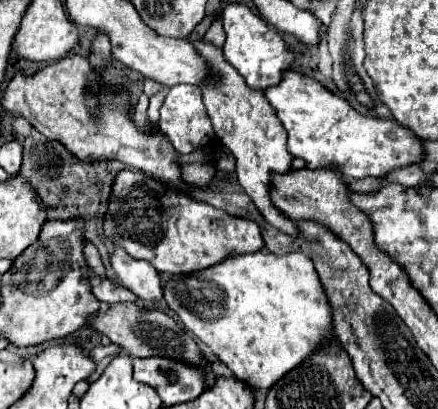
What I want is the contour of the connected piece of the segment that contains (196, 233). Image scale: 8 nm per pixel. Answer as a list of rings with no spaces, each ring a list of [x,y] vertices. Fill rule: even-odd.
[[[122,170],[110,196],[110,202],[122,202],[122,208],[116,214],[108,212],[104,218],[104,234],[114,244],[122,244],[132,258],[150,262],[160,274],[192,274],[194,270],[220,264],[228,256],[264,250],[256,222],[234,220],[234,216],[226,216],[226,212],[214,210],[214,206],[172,190],[158,194],[160,198],[148,198],[150,184],[146,174]]]

